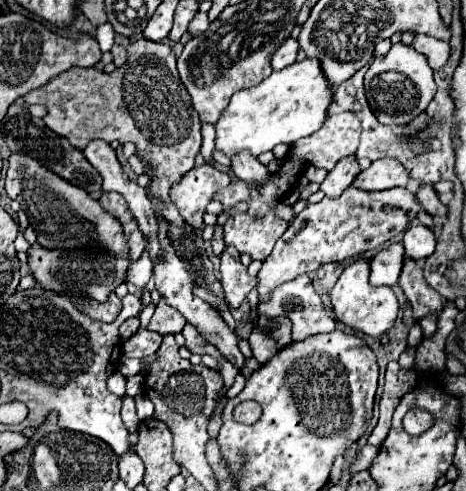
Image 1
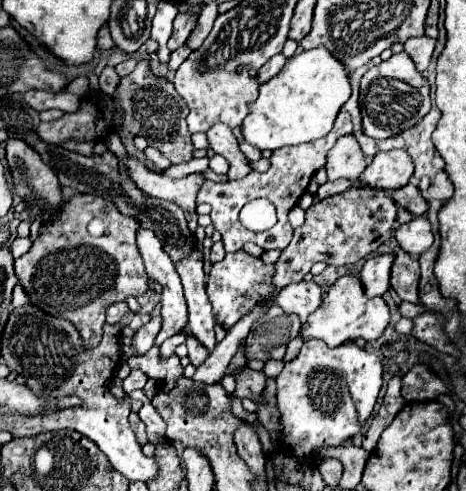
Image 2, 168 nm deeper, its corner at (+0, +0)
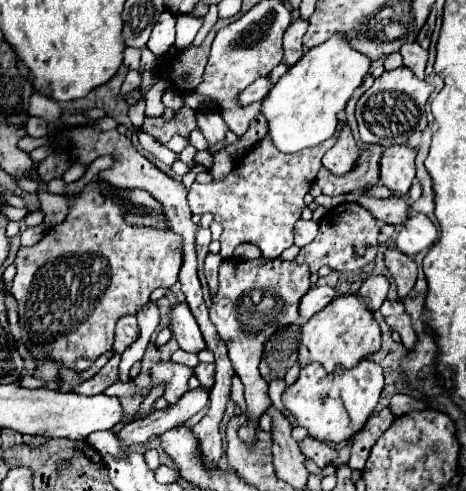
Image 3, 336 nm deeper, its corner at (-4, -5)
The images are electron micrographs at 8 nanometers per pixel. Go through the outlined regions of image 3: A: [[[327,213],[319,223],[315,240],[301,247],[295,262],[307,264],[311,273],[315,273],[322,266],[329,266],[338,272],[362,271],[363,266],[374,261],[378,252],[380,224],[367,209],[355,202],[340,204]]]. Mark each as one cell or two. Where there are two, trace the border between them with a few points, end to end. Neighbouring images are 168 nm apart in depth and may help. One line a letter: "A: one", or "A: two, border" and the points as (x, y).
A: one

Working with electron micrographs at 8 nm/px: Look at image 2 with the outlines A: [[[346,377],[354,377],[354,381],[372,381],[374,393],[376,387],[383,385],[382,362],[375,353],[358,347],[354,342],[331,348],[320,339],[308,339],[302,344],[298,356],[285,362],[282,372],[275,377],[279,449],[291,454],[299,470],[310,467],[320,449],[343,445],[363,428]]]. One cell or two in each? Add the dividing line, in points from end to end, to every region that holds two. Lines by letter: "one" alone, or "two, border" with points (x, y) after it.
A: one

